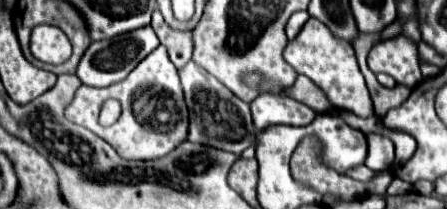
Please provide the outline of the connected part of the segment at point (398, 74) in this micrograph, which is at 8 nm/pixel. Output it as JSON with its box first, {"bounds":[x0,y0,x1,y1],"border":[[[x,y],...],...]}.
{"bounds":[367,34,423,88],"border":[[[403,34],[373,46],[367,62],[373,72],[385,72],[409,88],[419,84],[423,78],[419,70],[417,44]]]}

